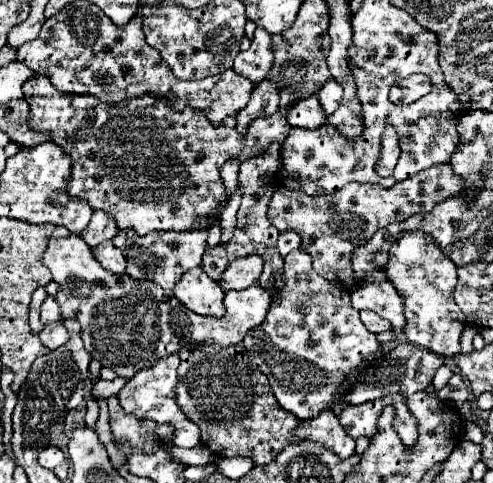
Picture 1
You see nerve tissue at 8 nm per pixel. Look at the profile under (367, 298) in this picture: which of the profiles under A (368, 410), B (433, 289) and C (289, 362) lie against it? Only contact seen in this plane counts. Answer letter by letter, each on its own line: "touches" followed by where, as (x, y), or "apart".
A: apart
B: touches (404, 301)
C: touches (351, 303)

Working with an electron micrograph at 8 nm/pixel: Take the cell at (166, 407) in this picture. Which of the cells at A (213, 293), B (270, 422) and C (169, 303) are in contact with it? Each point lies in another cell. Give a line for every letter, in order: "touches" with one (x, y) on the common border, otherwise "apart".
A: apart
B: touches (179, 406)
C: touches (154, 365)

